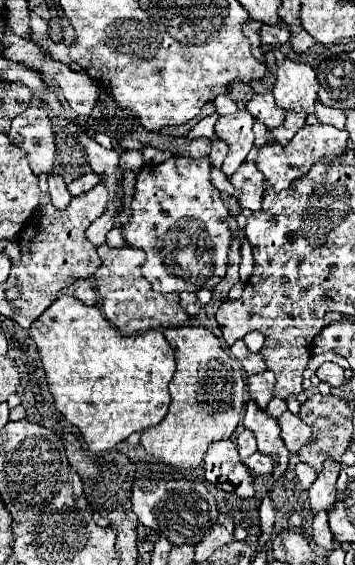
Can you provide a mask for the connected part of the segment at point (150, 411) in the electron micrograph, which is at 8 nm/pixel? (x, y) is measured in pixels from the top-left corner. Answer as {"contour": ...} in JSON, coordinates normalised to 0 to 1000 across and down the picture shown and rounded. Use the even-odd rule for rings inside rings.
{"contour":[[[163,522],[163,529],[85,579],[85,600],[113,621],[118,653],[130,660],[135,688],[152,703],[158,724],[186,738],[192,749],[225,759],[259,802],[304,798],[327,784],[349,781],[366,766],[434,756],[468,738],[479,717],[473,678],[496,657],[496,642],[490,621],[462,600],[456,586],[344,593],[270,540],[242,543],[231,533],[197,522]]]}

